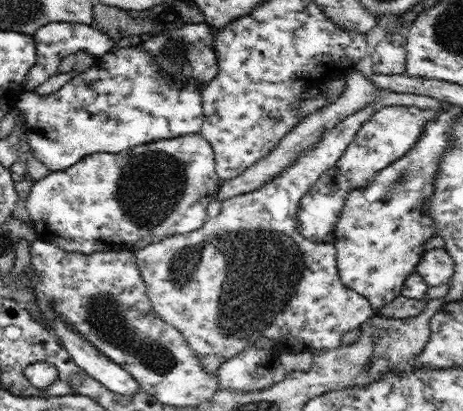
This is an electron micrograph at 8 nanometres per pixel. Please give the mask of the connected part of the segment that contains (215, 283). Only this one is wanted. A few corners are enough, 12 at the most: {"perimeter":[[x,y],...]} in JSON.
{"perimeter":[[376,109],[199,230],[132,249],[200,358],[334,350],[373,315],[302,197]]}

